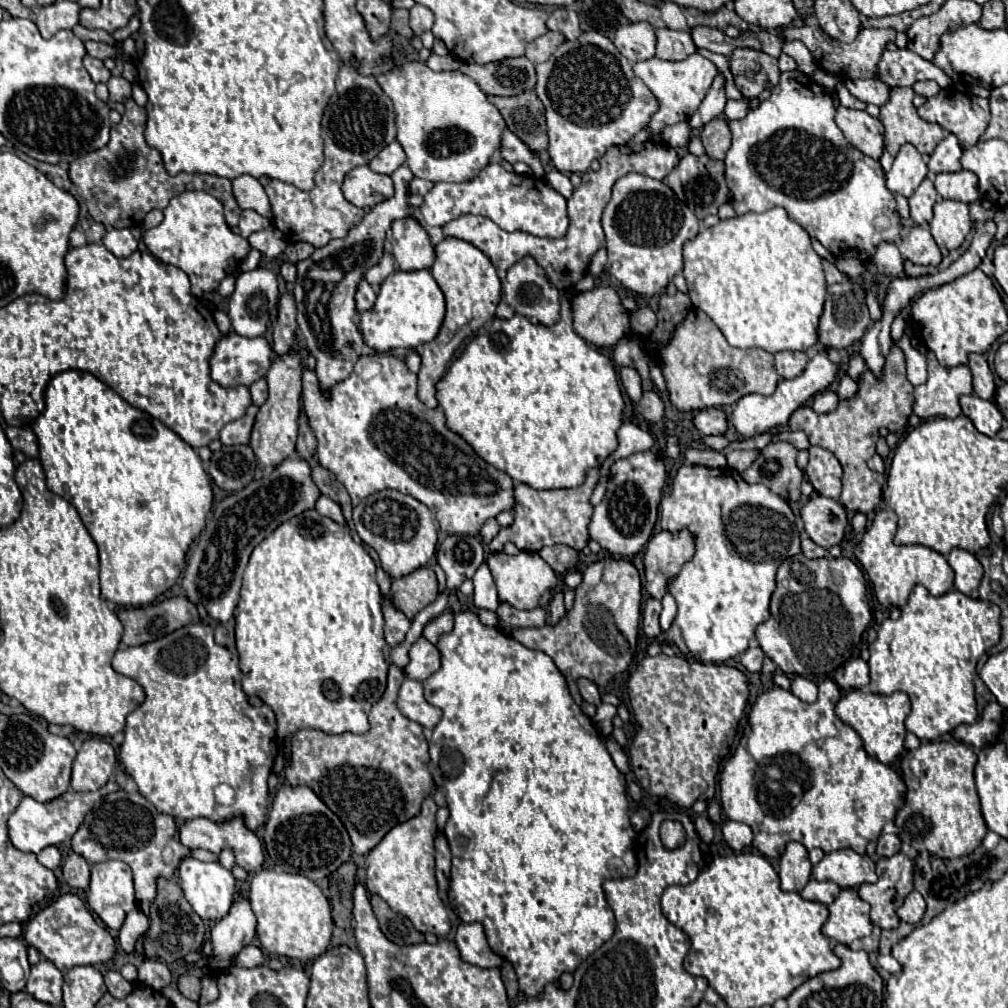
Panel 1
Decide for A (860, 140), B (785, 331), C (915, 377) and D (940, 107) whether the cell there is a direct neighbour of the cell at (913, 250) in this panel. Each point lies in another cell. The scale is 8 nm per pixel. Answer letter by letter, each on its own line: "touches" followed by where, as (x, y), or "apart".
A: apart
B: apart
C: apart
D: apart

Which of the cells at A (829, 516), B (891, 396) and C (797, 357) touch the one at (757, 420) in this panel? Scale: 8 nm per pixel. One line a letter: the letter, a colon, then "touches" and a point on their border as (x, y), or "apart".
A: apart
B: touches (795, 410)
C: touches (798, 374)

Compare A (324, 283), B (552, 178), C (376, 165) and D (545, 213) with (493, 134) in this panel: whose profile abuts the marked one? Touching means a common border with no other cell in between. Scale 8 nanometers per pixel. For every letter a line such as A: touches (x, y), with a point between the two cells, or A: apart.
A: touches (410, 169)
B: apart
C: touches (402, 149)
D: touches (468, 178)

